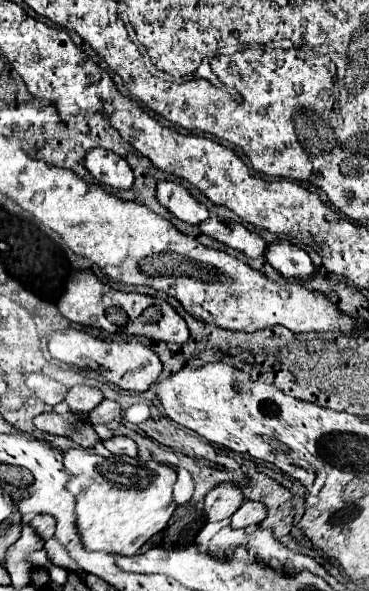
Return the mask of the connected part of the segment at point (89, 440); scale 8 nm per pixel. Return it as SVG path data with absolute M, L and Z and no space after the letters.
M44 412L34 418L34 426L42 432L48 432L48 434L66 436L84 448L94 446L98 440L98 434L94 432L92 424L86 420L86 414Z

